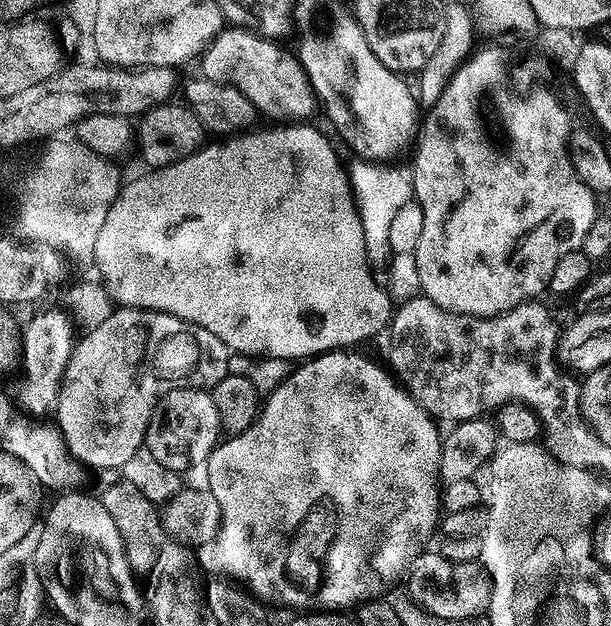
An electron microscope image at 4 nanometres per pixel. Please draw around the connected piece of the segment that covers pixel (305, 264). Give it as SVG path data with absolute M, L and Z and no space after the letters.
M284 122L284 123L281 123L281 124L280 124L280 125L279 125L279 126L272 126L272 127L276 127L276 128L264 128L264 129L262 129L262 130L261 130L261 132L260 132L260 133L256 133L256 130L245 130L245 131L243 131L243 132L241 132L241 133L239 133L239 134L233 134L233 135L231 135L231 136L229 136L229 137L227 137L227 138L220 138L220 139L217 139L217 140L216 140L216 141L215 141L215 142L216 142L216 143L217 143L217 144L212 144L212 142L208 142L208 143L205 143L205 145L204 145L204 147L202 147L202 148L199 148L199 149L198 149L198 150L197 150L197 152L195 152L195 153L194 153L194 154L190 154L190 155L189 155L189 156L187 156L187 157L186 157L186 158L182 158L182 159L181 159L181 160L175 160L175 161L174 161L174 163L173 163L173 164L168 164L168 165L167 165L167 166L165 166L165 168L157 168L157 169L155 169L155 170L148 170L148 171L145 171L145 173L146 173L146 174L145 174L145 176L140 176L140 177L138 177L138 178L137 178L137 180L132 180L132 181L130 181L130 182L129 182L129 184L128 184L128 181L127 181L127 183L125 183L125 184L124 184L124 185L123 185L123 187L121 187L121 189L120 189L120 192L119 192L119 193L117 193L117 195L116 195L116 197L115 197L115 198L114 198L114 200L113 200L113 202L112 202L112 204L111 204L111 205L109 205L109 207L108 207L108 213L107 213L107 214L106 214L106 218L105 218L105 219L104 219L104 221L103 221L103 222L102 222L102 228L101 228L101 229L100 229L100 230L98 230L98 236L97 236L97 238L96 238L96 241L94 241L94 243L92 243L92 250L91 250L91 253L90 253L90 256L91 256L91 259L92 259L92 258L94 258L94 259L96 259L96 268L97 268L97 270L98 270L98 271L100 271L100 276L101 276L101 277L100 277L100 276L99 276L99 279L100 279L100 280L101 280L101 281L102 281L102 283L103 283L103 285L104 285L104 289L105 289L105 291L107 291L107 292L108 292L108 297L109 297L109 298L111 298L111 300L112 300L112 302L113 302L113 305L116 305L116 306L119 306L119 307L121 307L121 308L143 308L143 309L148 309L148 310L150 310L150 311L158 311L158 312L165 312L165 313L166 313L166 314L168 314L168 315L174 315L174 316L177 316L177 317L178 317L178 318L180 318L180 319L184 319L184 320L185 320L185 321L186 321L186 322L188 322L188 323L192 323L192 324L197 324L197 325L198 325L198 326L200 326L200 327L205 327L205 328L206 328L206 330L210 330L210 333L212 333L212 334L214 334L214 335L215 335L215 337L217 337L217 338L219 338L219 339L220 339L220 341L221 341L221 342L222 342L222 343L224 343L224 345L225 345L225 346L227 346L227 347L228 347L228 348L229 348L229 349L231 349L231 348L233 348L233 349L232 349L232 350L231 350L231 351L232 351L232 352L233 352L233 353L236 353L236 354L239 354L239 355L241 355L241 356L251 356L251 357L253 357L253 358L278 358L278 359L279 359L279 360L290 360L290 361L293 361L293 362L303 362L303 361L305 361L305 360L307 360L307 359L309 359L309 358L311 358L311 357L314 357L314 356L320 356L320 355L321 355L321 354L323 354L323 352L335 352L335 351L337 351L337 350L348 350L348 349L351 349L351 348L352 348L352 347L353 347L353 346L360 346L360 345L356 345L356 344L360 344L360 343L362 343L362 342L363 342L363 340L368 340L368 339L370 339L370 338L371 338L371 336L376 336L376 335L378 335L378 334L379 334L379 332L380 332L380 331L382 331L382 332L381 332L381 333L383 333L383 332L384 332L384 331L385 331L385 329L387 329L387 328L388 328L388 327L389 327L389 321L390 321L390 320L391 320L391 319L392 319L392 317L393 317L393 313L394 313L394 302L393 302L393 300L391 300L391 298L390 298L390 297L388 297L388 294L387 294L387 291L386 291L386 289L385 289L385 285L384 285L384 284L383 284L383 283L380 283L380 282L378 282L378 284L376 284L376 280L375 280L375 278L374 278L374 277L376 277L376 276L375 276L375 275L374 275L374 271L373 271L373 268L372 268L372 267L371 267L371 265L369 265L369 264L368 264L368 262L367 262L367 254L366 254L366 245L365 245L365 243L364 243L364 242L363 242L363 230L362 230L362 222L361 222L361 221L360 221L360 220L359 220L359 215L358 215L358 213L356 213L356 206L355 206L355 200L354 200L354 199L353 199L353 197L352 197L352 190L351 190L351 182L350 182L350 181L349 181L349 180L348 180L348 172L347 172L347 171L346 171L346 168L345 168L345 165L344 165L344 164L343 164L343 166L342 166L342 165L340 165L340 160L339 160L339 158L338 158L338 157L336 157L336 152L335 152L335 150L334 150L334 149L332 149L332 144L331 144L331 142L330 142L330 141L328 141L328 140L327 140L327 138L326 138L326 137L324 137L324 136L323 136L323 134L322 134L322 133L320 133L320 132L319 132L319 130L318 130L318 129L316 129L316 128L311 128L311 126L310 126L310 125L311 125L311 123L308 123L308 122Z

